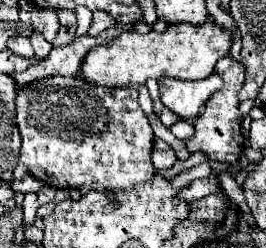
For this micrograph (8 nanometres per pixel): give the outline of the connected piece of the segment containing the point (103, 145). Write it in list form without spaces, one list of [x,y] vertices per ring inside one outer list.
[[[49,77],[33,83],[31,87],[17,93],[17,127],[23,137],[21,163],[29,167],[45,185],[57,189],[77,189],[89,183],[97,183],[105,189],[131,189],[143,185],[155,175],[151,163],[153,129],[147,115],[137,103],[137,87],[97,87],[83,79],[69,77]]]

